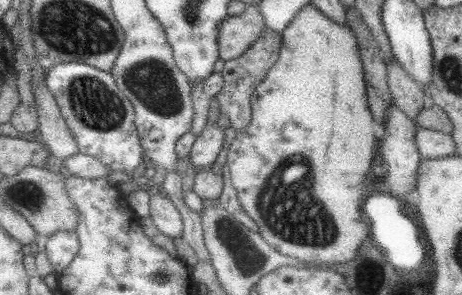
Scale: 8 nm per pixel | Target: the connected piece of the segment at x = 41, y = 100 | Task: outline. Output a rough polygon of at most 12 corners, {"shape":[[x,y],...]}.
{"shape":[[33,84],[37,134],[51,154],[79,152],[46,84]]}

